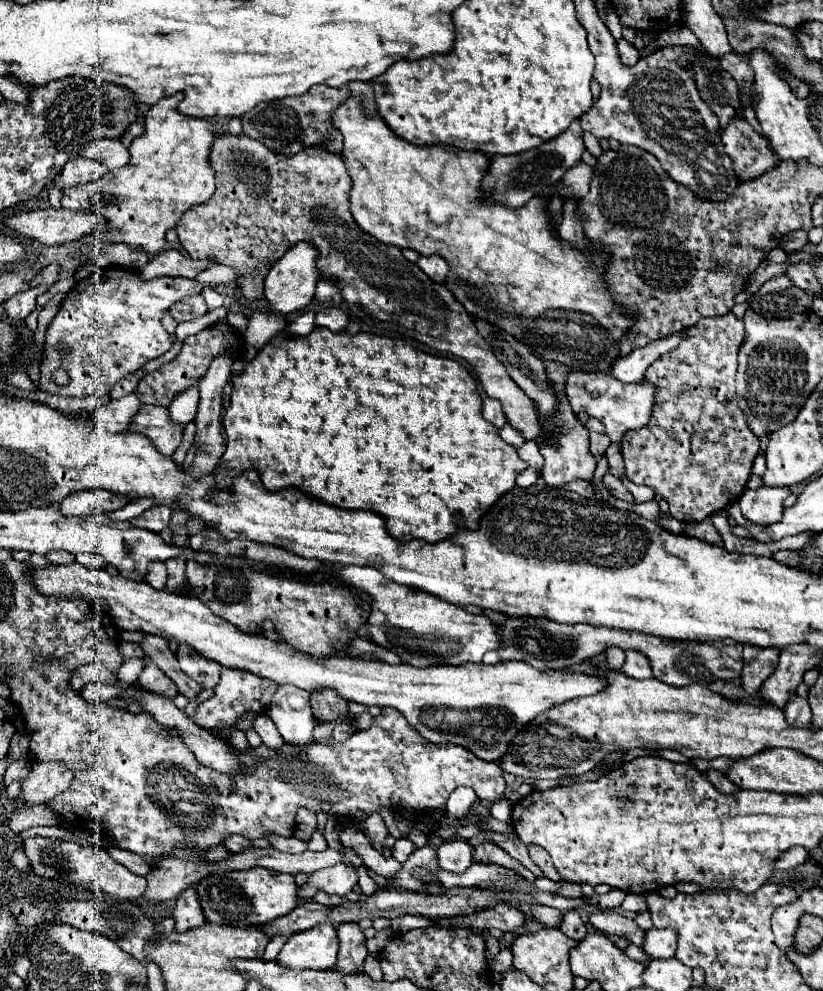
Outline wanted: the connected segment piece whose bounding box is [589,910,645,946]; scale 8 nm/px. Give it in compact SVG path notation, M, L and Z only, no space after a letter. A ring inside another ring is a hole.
M597 910L589 914L589 922L593 924L595 930L607 934L607 936L621 936L627 938L635 946L643 946L643 936L645 932L629 918L617 914L615 910Z

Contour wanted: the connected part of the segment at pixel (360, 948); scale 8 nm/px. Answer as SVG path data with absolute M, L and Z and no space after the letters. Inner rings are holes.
M343 922L337 926L337 936L341 942L337 970L353 972L363 970L363 960L367 956L365 948L365 934L357 922Z

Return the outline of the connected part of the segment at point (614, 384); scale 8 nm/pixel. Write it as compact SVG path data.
M573 372L569 374L567 386L567 400L573 406L573 412L585 412L597 420L601 420L607 428L607 436L611 438L611 442L621 442L623 434L629 430L637 430L641 426L645 426L645 422L649 422L651 412L653 412L653 404L655 404L655 396L657 396L657 386L641 380L635 384L623 384L619 380L615 380L611 374L605 372Z

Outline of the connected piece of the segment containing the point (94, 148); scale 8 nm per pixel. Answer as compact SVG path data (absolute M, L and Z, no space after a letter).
M99 138L91 142L83 150L83 156L101 162L107 170L117 170L129 164L129 150L119 140L109 140L109 138Z

